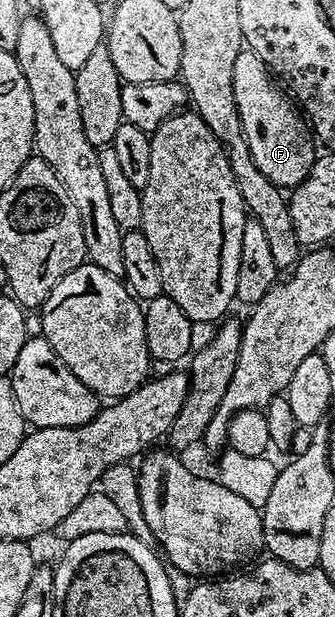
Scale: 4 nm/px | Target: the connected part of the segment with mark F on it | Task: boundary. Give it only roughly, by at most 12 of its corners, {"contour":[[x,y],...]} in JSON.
{"contour":[[256,52],[236,57],[232,93],[260,173],[299,187],[316,143]]}

